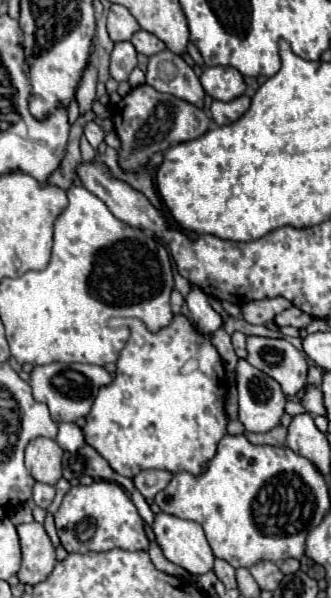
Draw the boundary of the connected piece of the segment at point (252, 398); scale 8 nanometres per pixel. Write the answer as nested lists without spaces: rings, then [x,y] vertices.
[[[238,361],[238,419],[248,433],[268,433],[274,429],[286,405],[286,395],[280,385],[266,373],[252,367],[248,361]]]

